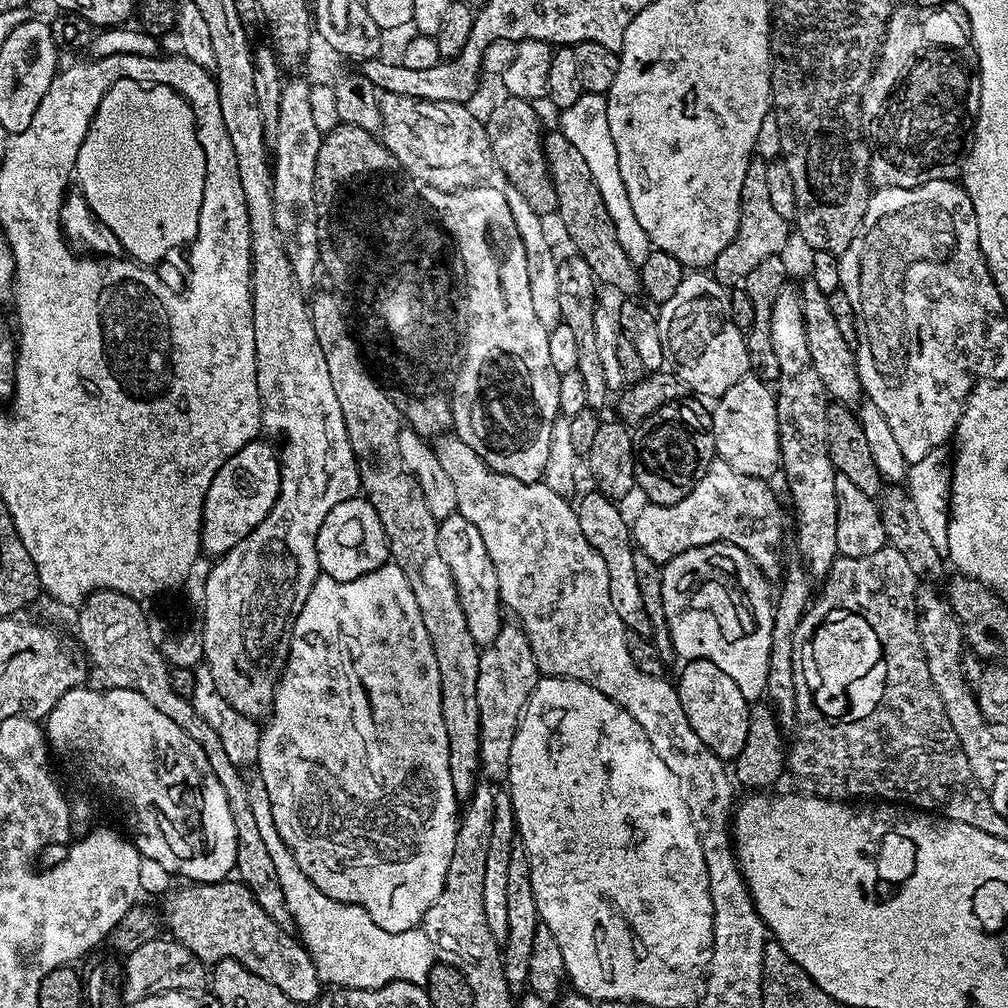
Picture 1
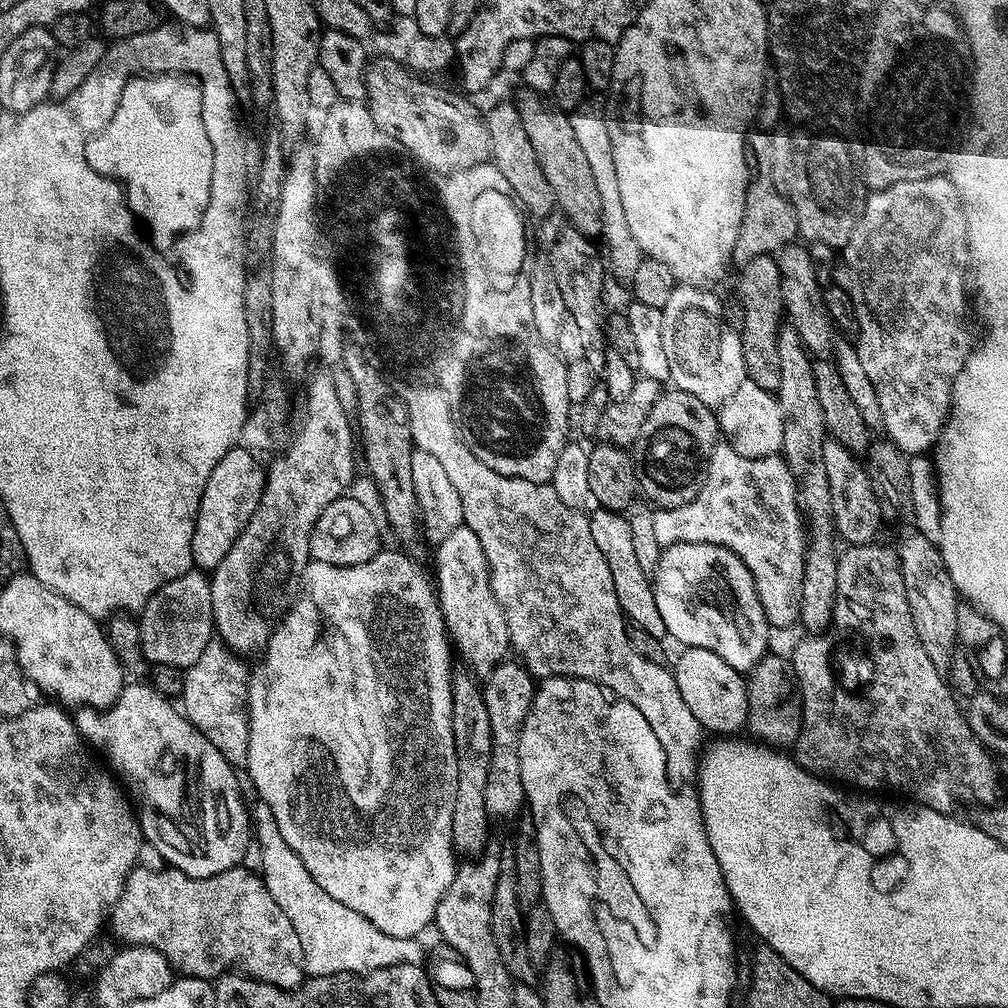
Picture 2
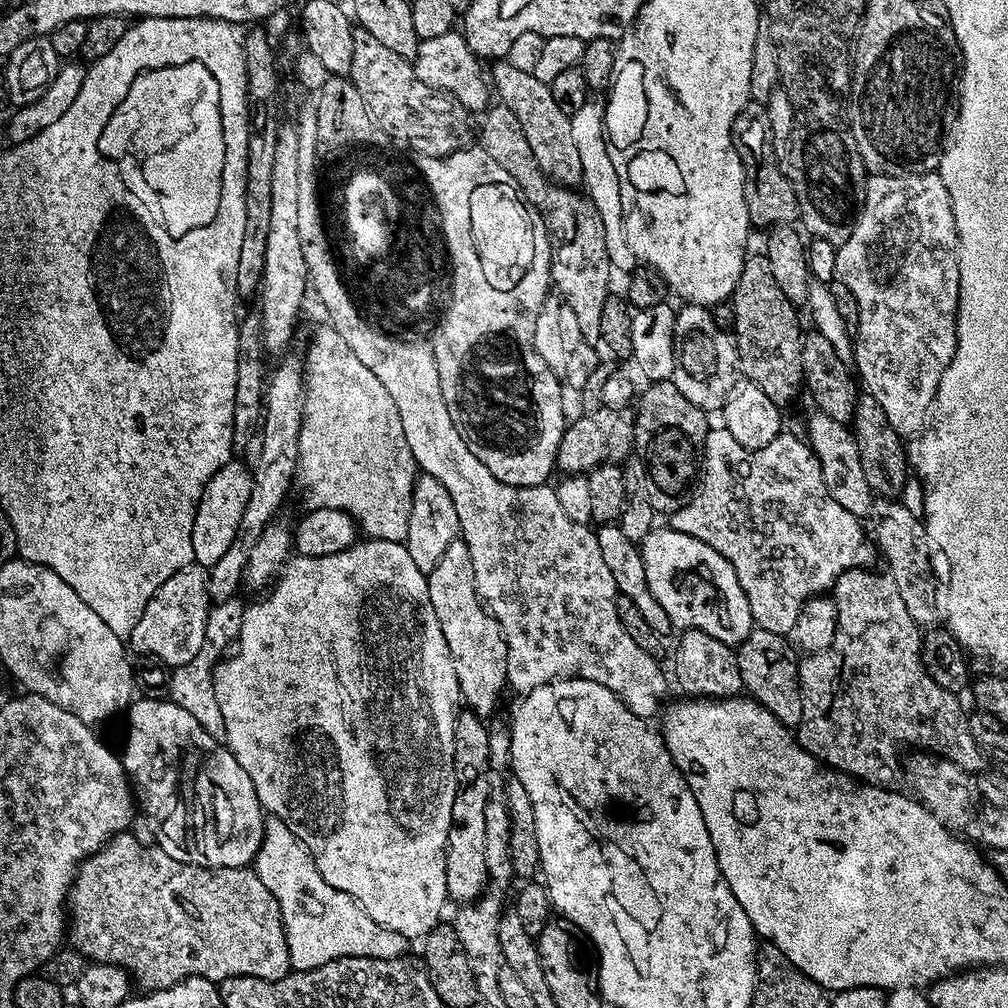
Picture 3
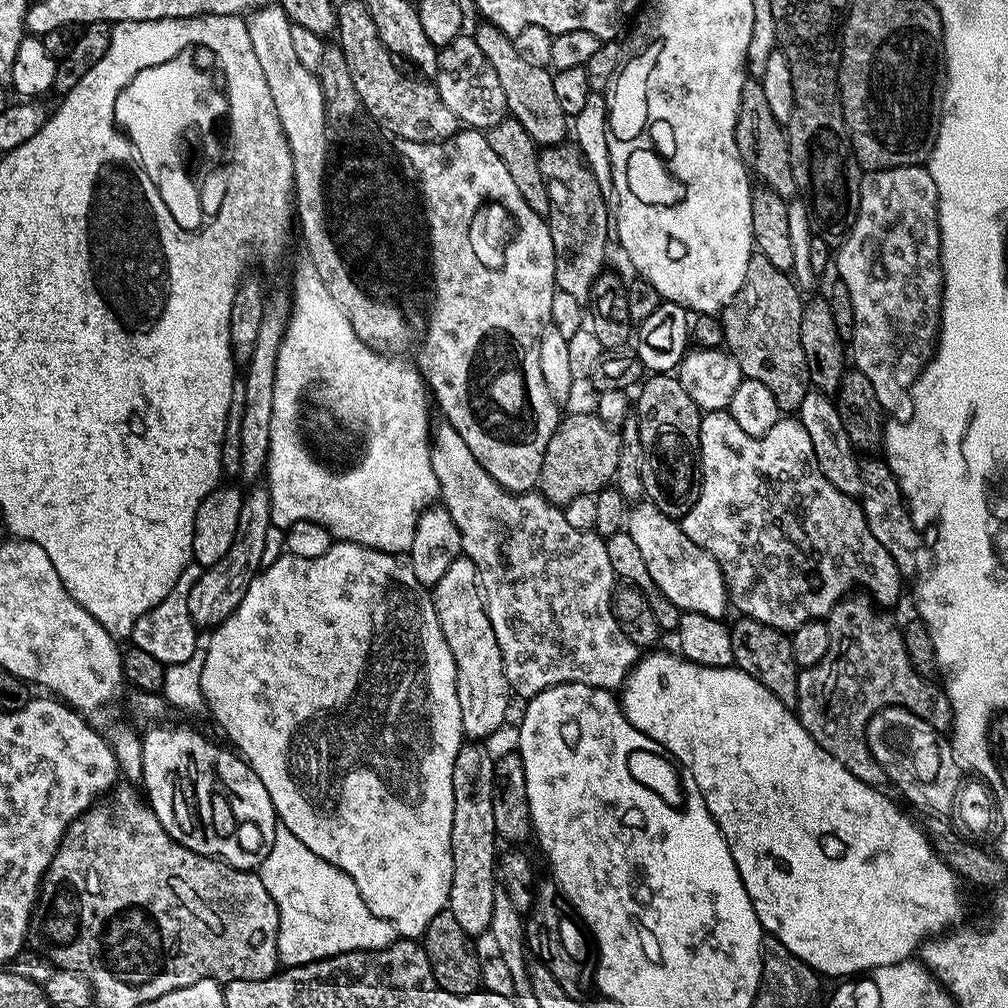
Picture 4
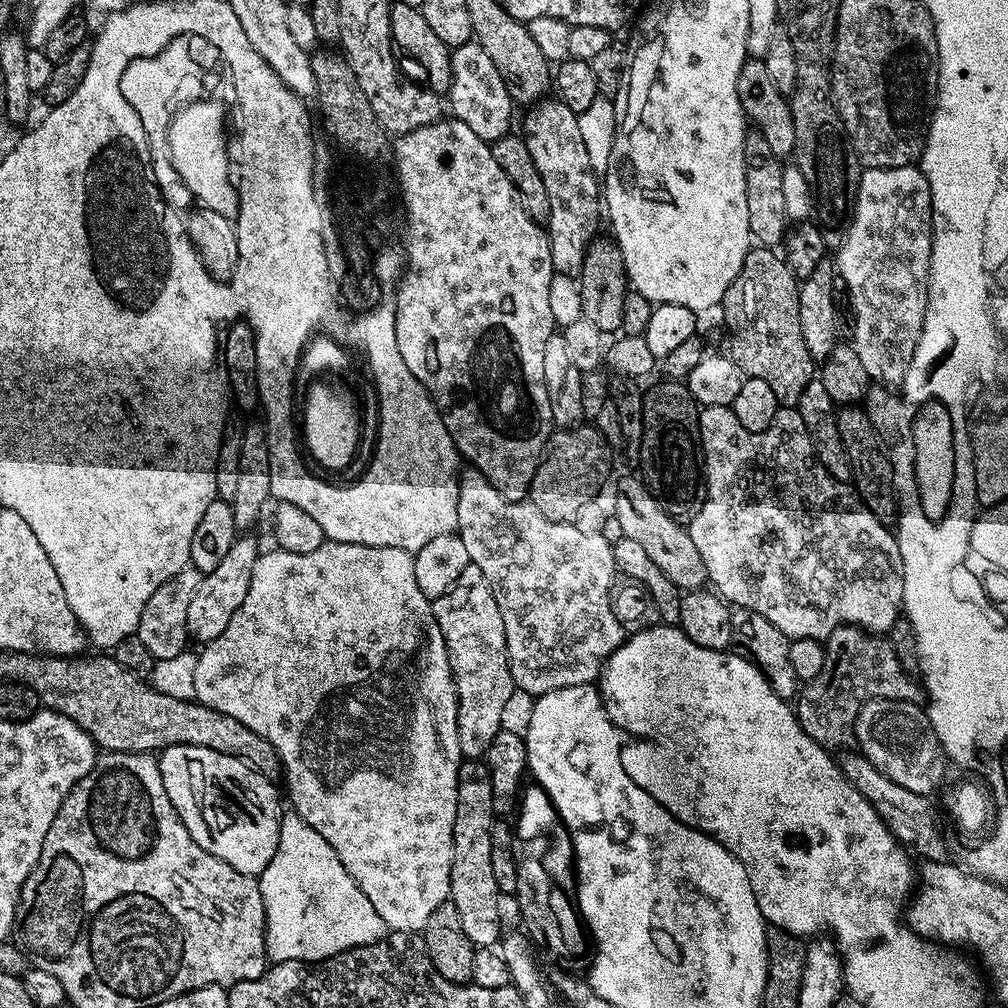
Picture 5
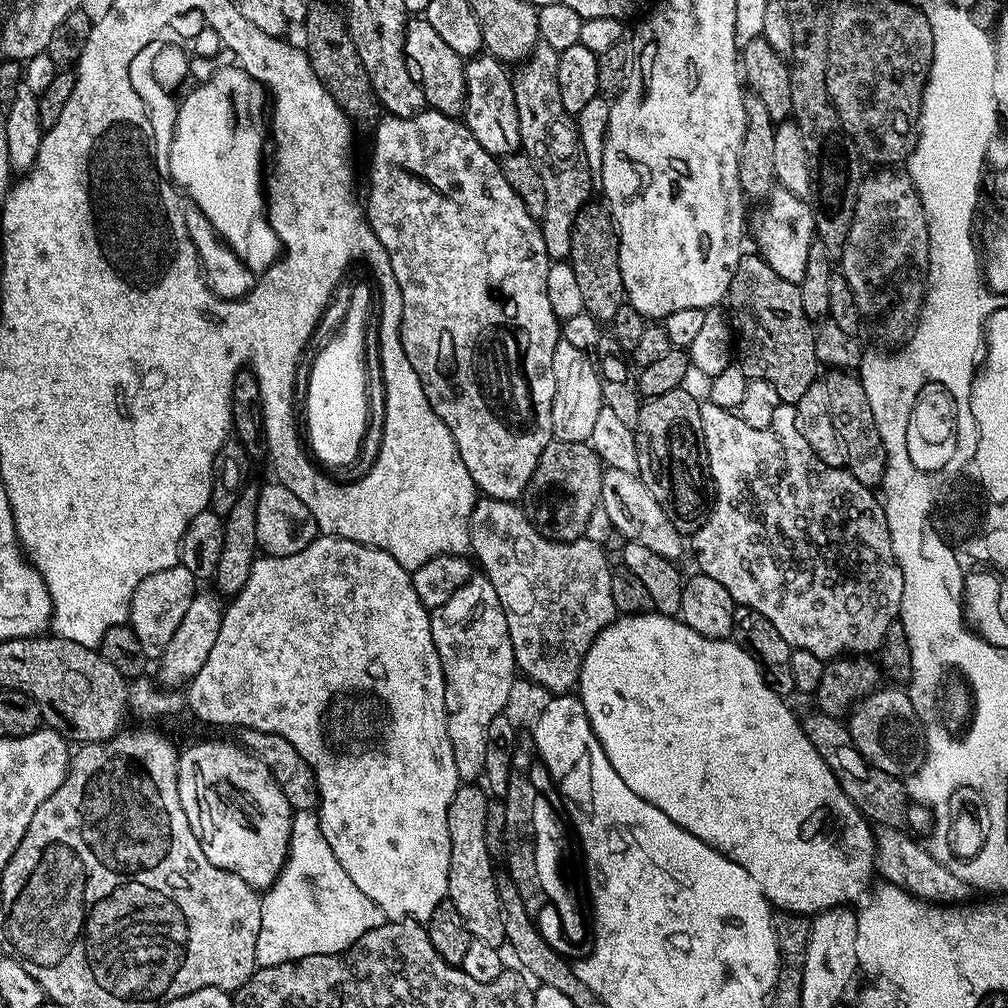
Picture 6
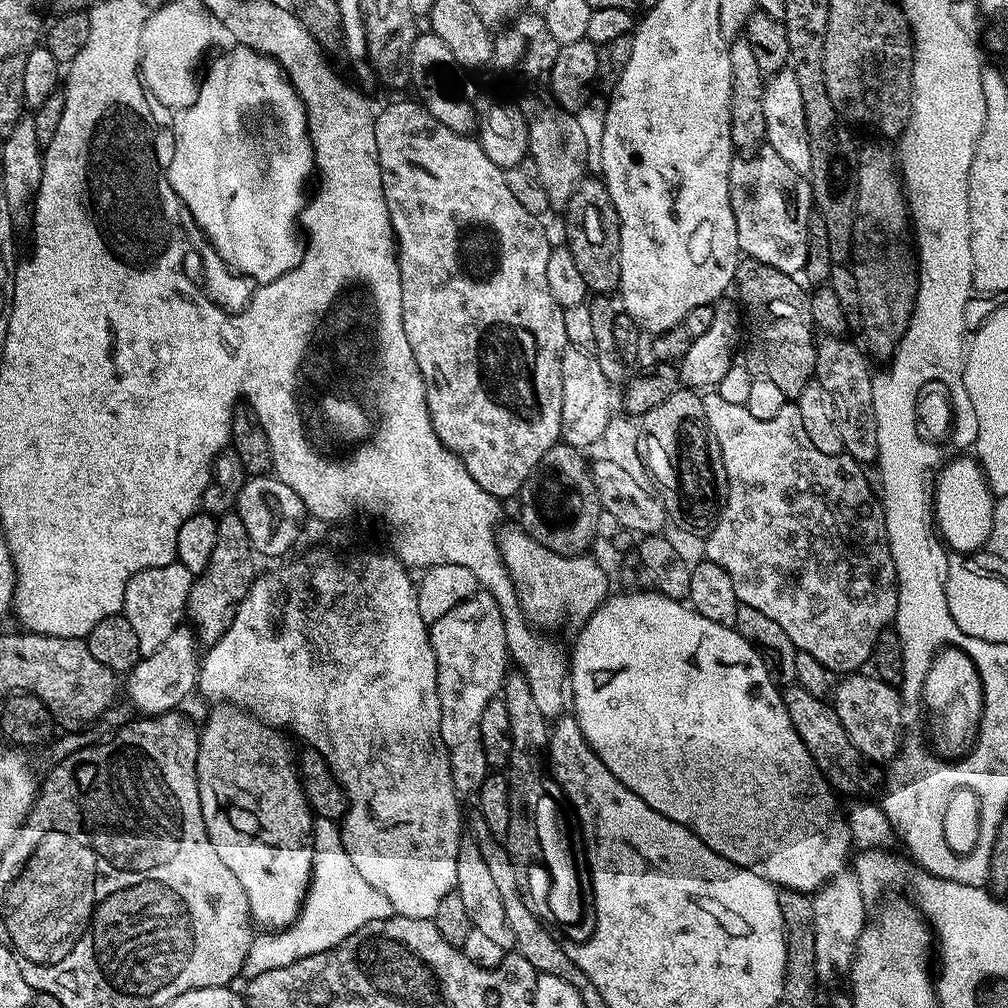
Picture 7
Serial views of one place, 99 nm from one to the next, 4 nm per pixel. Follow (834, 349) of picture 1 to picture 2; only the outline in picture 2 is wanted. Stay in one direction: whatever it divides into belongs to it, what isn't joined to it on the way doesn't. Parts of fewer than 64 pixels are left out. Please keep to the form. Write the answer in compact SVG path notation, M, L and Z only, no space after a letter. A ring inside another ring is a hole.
M793 242L787 248L780 249L776 265L780 271L782 302L787 323L798 334L798 338L802 338L804 347L813 357L827 357L834 348L834 325L826 310L824 288L818 282L809 249L803 243Z

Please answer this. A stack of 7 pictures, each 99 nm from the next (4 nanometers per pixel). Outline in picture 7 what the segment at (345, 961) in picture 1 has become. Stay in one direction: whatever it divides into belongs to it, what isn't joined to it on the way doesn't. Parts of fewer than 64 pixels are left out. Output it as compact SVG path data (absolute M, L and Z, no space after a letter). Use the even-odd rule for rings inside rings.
M317 819L312 825L310 847L312 881L308 883L300 912L287 928L253 935L244 963L245 977L251 978L266 970L278 970L278 966L290 966L290 962L298 962L298 958L306 958L310 954L322 954L322 950L330 950L350 938L350 934L366 926L366 922L384 920L393 915L390 898L370 886L370 882L354 870L354 862L350 862L350 854L346 854L337 821Z

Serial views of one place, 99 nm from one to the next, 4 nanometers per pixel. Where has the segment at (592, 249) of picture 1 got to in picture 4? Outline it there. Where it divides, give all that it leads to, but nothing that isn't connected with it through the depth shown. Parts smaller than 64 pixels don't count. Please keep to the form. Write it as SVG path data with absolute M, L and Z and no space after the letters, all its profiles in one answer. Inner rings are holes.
M480 22L474 31L474 39L478 42L478 50L486 54L486 62L494 66L498 82L502 82L502 94L506 94L506 106L511 119L526 126L526 134L530 134L537 146L563 145L570 136L570 118L554 95L552 72L542 65L526 62L515 49L513 37L498 30L493 24Z

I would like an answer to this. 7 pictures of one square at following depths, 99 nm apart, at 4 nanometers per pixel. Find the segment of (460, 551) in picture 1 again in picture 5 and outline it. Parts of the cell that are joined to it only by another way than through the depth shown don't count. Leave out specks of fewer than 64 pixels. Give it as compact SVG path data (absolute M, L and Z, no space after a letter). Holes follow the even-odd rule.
M472 563L462 570L460 583L432 601L432 613L446 642L452 681L456 687L460 755L469 760L479 760L487 757L494 734L498 734L505 723L504 711L514 693L502 614L492 587L484 580L482 570Z

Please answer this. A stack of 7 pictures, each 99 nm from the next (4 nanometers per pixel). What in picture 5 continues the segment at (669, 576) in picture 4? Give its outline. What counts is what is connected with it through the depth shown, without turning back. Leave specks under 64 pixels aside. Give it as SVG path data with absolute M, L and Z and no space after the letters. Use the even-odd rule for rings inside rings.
M624 476L617 482L614 515L622 524L624 536L626 538L634 538L634 542L639 542L646 549L646 554L650 554L650 558L654 561L654 566L658 566L662 570L662 574L666 574L666 578L670 578L670 582L674 582L676 588L696 590L705 583L706 577L702 566L702 558L698 558L698 550L694 547L694 542L690 538L687 527L681 521L670 518L665 514L662 506L648 491L648 485L644 483L643 479L636 477L635 480L632 476Z

